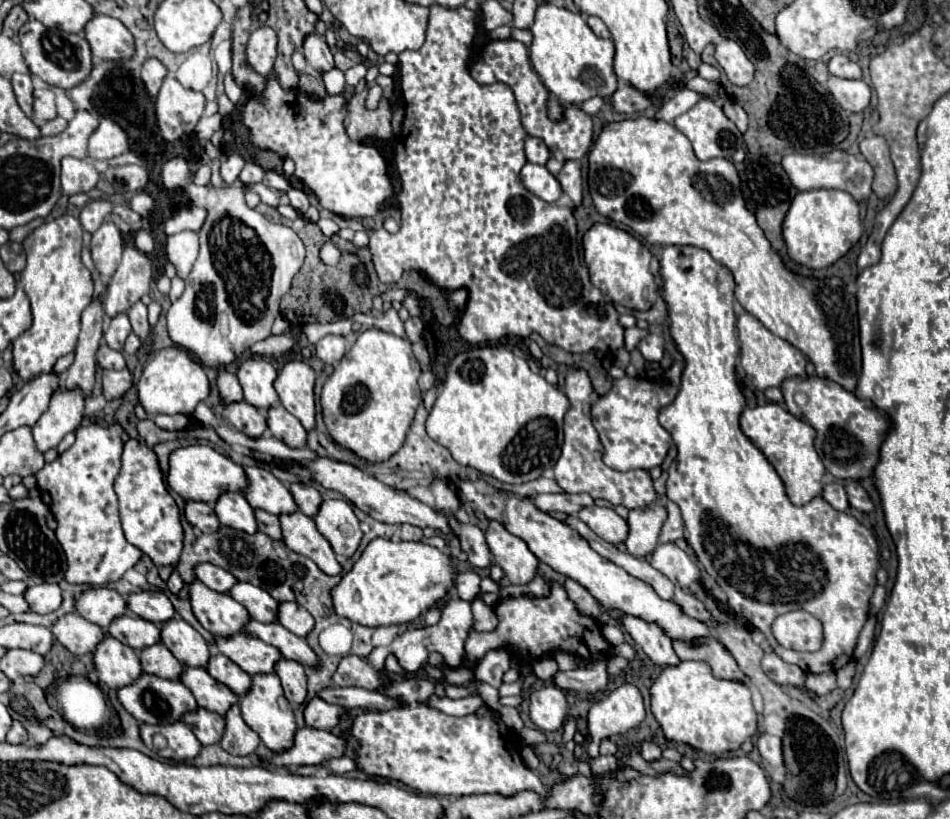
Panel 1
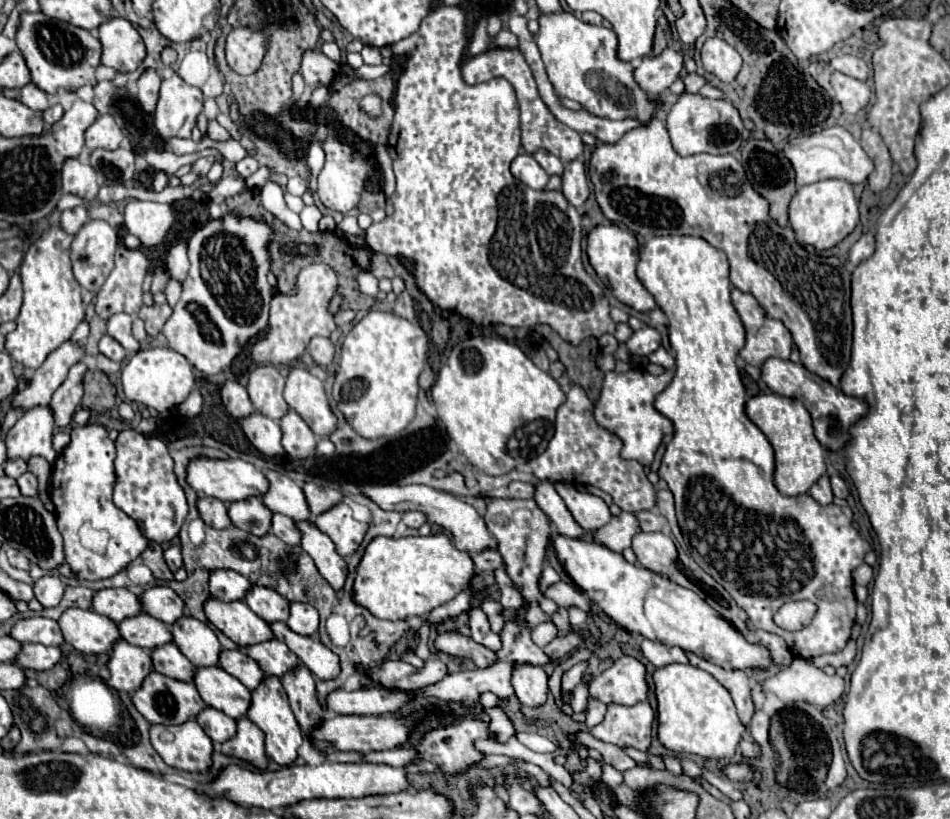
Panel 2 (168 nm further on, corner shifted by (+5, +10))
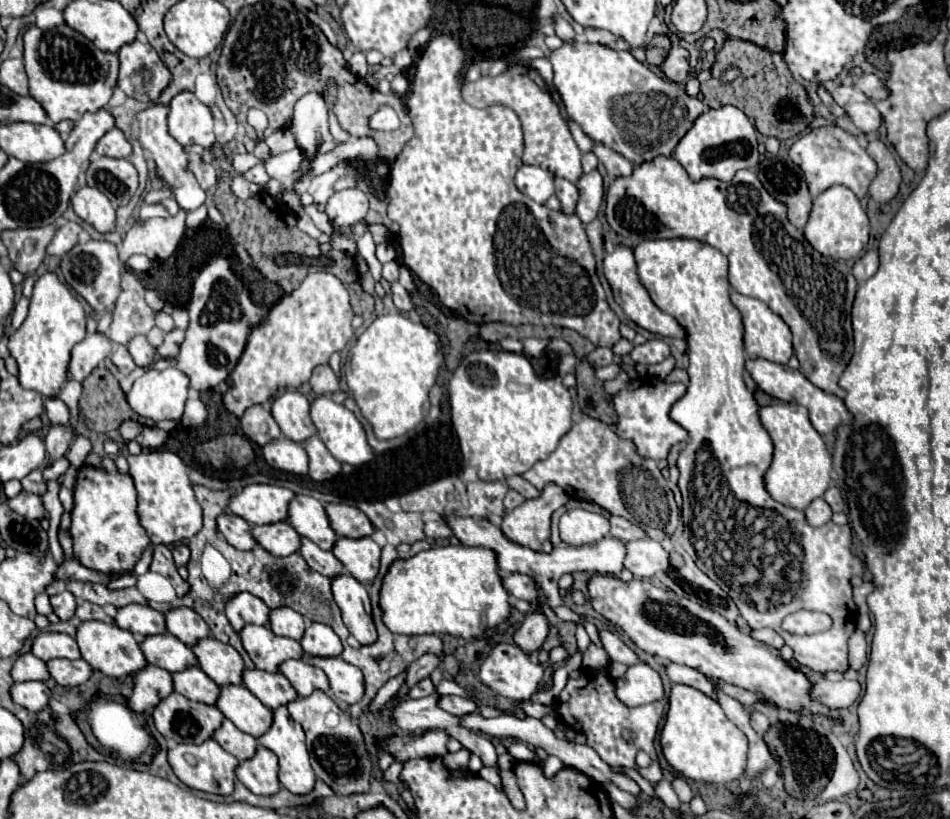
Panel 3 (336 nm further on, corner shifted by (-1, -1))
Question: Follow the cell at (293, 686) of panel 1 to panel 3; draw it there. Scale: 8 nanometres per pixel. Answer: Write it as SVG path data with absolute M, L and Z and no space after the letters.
M312 692L312 696L296 698L288 704L292 720L296 720L306 732L306 746L310 754L310 764L318 778L322 778L336 794L368 792L368 778L374 762L366 750L360 728L350 720L350 716L338 708L338 704L326 692Z

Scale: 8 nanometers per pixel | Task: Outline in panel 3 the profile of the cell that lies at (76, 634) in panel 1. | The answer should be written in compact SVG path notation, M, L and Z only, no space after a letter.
M88 620L82 622L76 630L76 642L80 648L80 654L88 664L92 664L94 670L100 670L106 676L124 676L124 674L136 674L140 668L146 666L146 658L138 648L138 642L134 636L126 630L120 630L114 624Z

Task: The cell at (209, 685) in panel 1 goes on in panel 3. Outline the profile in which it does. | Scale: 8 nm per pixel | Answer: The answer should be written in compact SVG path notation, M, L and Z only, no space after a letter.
M222 686L216 700L216 708L242 732L250 736L262 736L272 724L272 710L266 708L252 692L242 686Z

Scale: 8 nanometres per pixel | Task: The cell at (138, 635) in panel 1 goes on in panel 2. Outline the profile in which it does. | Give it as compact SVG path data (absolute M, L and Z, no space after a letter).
M140 613L138 617L130 617L130 619L122 621L118 627L120 627L122 639L126 639L130 645L138 645L148 651L152 651L160 645L172 643L170 625L154 619L148 613Z

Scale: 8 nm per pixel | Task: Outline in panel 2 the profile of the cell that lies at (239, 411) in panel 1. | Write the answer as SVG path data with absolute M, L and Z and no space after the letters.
M252 413L250 417L240 421L246 437L250 439L250 443L266 457L274 457L274 455L282 455L284 447L282 447L282 429L278 425L278 421L262 415L262 413Z

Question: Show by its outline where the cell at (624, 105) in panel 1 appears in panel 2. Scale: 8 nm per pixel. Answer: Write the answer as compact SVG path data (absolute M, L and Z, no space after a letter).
M666 47L660 55L644 59L642 65L636 67L634 77L650 97L656 97L680 77L683 67L682 54Z

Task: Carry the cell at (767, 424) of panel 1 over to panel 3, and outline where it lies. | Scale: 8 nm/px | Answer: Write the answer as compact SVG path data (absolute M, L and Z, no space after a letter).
M770 404L760 408L760 422L774 442L774 460L766 472L766 490L784 506L804 510L814 498L820 498L830 484L832 456L814 430L808 410L796 404Z

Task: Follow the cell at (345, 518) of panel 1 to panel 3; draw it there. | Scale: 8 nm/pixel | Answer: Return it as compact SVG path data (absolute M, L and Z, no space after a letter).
M368 536L364 538L336 538L332 554L342 562L344 570L356 580L370 584L380 566L380 546Z

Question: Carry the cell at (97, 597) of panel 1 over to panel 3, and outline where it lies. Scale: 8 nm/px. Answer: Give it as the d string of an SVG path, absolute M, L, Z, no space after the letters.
M128 604L128 606L118 608L114 616L114 624L122 630L132 632L136 638L166 632L164 614L142 604Z

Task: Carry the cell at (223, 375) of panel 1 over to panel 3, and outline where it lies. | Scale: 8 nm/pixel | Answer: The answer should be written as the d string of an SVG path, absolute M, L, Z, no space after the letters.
M254 404L242 414L240 428L258 446L264 446L272 438L280 438L278 424L262 404Z

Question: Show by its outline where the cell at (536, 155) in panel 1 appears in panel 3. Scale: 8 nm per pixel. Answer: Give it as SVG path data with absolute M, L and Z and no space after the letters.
M554 178L554 182L556 182L556 196L562 202L562 210L568 212L568 214L574 212L574 206L576 206L576 200L578 200L576 184L572 184L570 180L564 180L564 178Z

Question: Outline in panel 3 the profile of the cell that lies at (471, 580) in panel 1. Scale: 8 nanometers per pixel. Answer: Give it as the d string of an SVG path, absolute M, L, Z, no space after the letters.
M496 644L480 664L478 678L500 696L528 700L538 692L544 668L532 664L514 644Z

